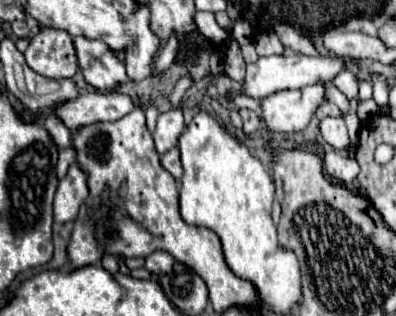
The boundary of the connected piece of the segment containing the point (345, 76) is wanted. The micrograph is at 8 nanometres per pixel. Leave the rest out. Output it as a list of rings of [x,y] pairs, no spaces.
[[[345,69],[345,71],[341,71],[335,79],[333,79],[333,85],[351,101],[351,99],[357,99],[357,77],[349,71],[349,69]]]

